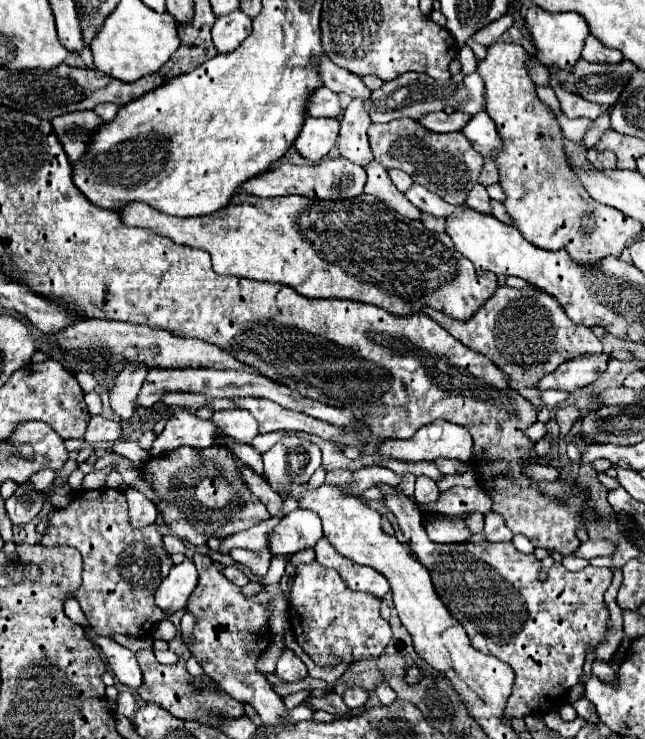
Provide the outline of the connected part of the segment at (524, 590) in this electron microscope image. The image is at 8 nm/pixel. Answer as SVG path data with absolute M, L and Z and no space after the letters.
M380 484L380 492L384 494L384 502L388 510L396 516L404 540L410 542L416 558L428 568L434 588L452 616L464 626L470 642L476 650L484 654L492 654L516 672L512 696L506 706L508 718L524 718L526 714L546 714L548 710L558 708L558 704L566 698L568 690L578 684L582 676L582 664L588 646L598 646L604 640L608 630L608 608L604 604L604 592L612 582L612 572L608 568L586 566L578 572L564 570L562 564L554 564L548 570L548 576L540 580L542 562L536 560L534 554L522 554L514 548L512 542L502 544L436 544L428 540L422 528L422 512L416 502L402 494L400 488Z

